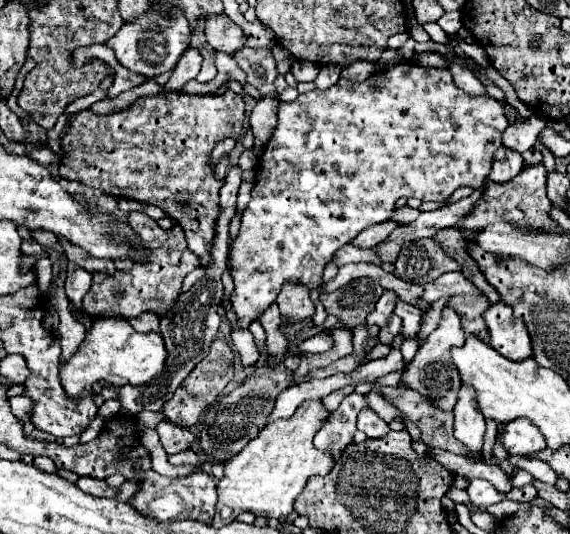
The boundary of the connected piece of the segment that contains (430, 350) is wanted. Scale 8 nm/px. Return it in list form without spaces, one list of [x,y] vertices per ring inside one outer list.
[[[444,306],[442,308],[442,320],[440,320],[438,328],[422,342],[416,356],[412,358],[406,372],[402,374],[402,380],[406,380],[406,384],[410,384],[412,390],[426,394],[438,408],[442,408],[446,412],[452,410],[456,404],[456,396],[458,396],[458,388],[460,388],[462,380],[460,380],[458,368],[452,364],[450,350],[454,346],[462,346],[464,342],[466,342],[466,334],[462,330],[458,314],[450,306]]]

